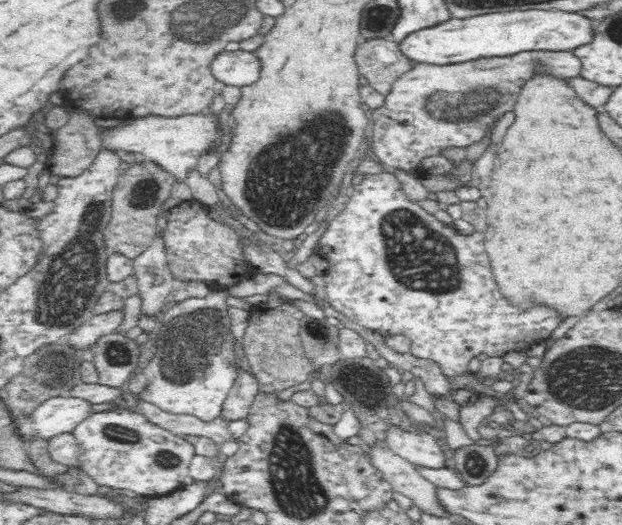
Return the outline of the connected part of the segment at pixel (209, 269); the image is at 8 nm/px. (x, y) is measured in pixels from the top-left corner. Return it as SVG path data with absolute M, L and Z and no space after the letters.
M197 199L179 203L170 210L164 234L168 269L176 283L201 282L212 289L226 291L255 271L245 258L240 234L221 224L219 218L211 218L211 210Z

